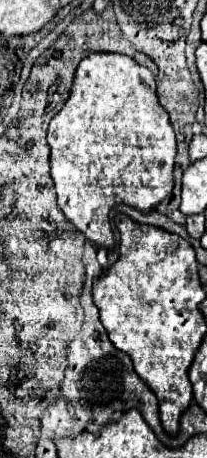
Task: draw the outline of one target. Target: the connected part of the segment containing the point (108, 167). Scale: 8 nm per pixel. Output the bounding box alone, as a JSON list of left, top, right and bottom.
[48,53,176,247]

